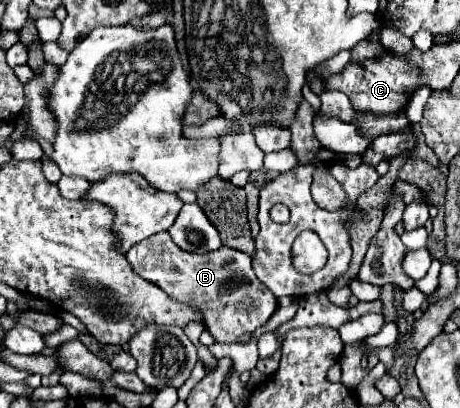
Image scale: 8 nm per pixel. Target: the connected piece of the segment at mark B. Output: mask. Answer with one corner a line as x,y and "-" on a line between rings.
164,231
134,245
126,257
140,277
158,285
168,297
198,309
206,329
218,343
236,343
242,335
254,333
266,325
278,307
278,299
252,273
250,255
232,247
220,247
204,255
186,253

